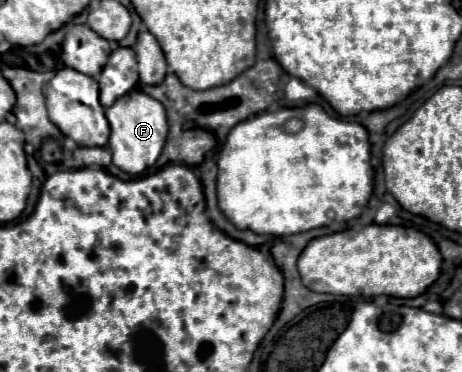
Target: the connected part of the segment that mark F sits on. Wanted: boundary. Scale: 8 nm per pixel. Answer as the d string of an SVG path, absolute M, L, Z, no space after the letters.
M132 89L126 95L122 95L112 107L106 109L106 119L112 129L108 147L112 151L112 163L116 167L130 175L138 175L156 163L168 137L166 109L158 99L146 95L140 89Z

